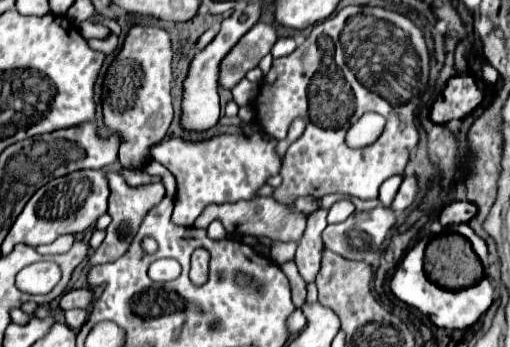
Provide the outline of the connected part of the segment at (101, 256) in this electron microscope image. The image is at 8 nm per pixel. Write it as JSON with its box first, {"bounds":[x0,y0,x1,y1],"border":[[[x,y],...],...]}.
{"bounds":[86,174,164,266],"border":[[[106,174],[108,182],[110,182],[110,204],[108,204],[108,214],[112,218],[112,222],[106,228],[106,238],[104,242],[88,256],[86,266],[96,266],[96,264],[106,264],[112,260],[118,260],[128,248],[132,238],[136,236],[144,216],[148,214],[148,210],[152,210],[162,198],[164,198],[164,186],[158,184],[148,184],[148,186],[140,186],[140,188],[130,188],[124,178],[120,174]]]}

